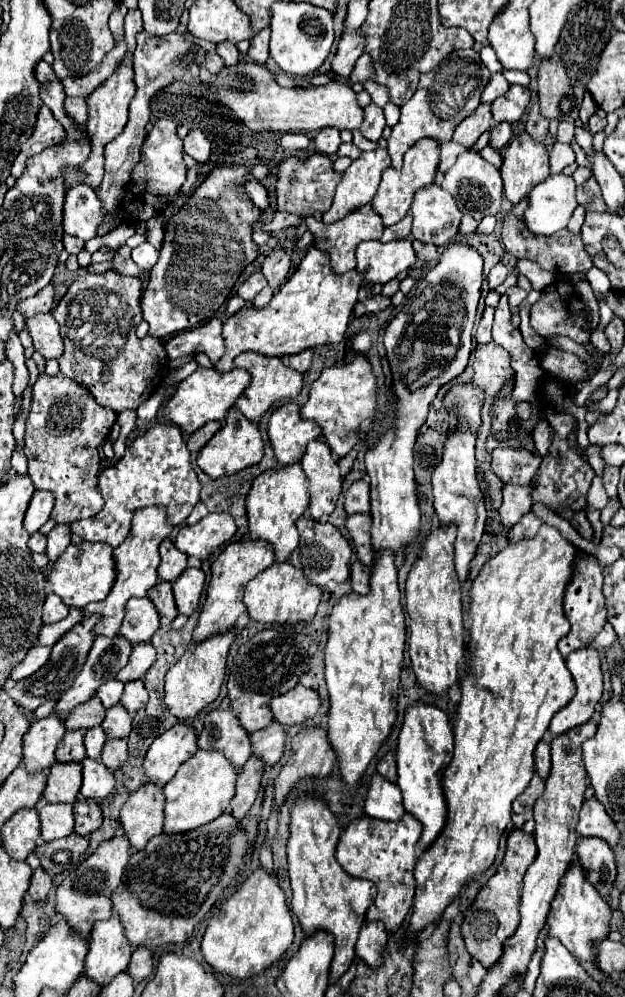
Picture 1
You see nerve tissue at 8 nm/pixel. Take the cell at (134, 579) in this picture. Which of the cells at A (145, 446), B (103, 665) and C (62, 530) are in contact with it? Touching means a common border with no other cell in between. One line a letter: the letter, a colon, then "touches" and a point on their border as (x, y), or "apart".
A: touches (145, 507)
B: touches (107, 635)
C: apart

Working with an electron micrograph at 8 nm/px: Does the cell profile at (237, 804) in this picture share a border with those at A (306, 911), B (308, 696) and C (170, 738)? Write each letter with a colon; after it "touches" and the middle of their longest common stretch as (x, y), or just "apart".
A: apart
B: apart
C: apart

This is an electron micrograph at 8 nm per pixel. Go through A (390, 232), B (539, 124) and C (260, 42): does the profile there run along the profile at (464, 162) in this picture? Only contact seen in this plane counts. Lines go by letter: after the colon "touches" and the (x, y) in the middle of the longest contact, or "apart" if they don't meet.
A: apart
B: apart
C: apart

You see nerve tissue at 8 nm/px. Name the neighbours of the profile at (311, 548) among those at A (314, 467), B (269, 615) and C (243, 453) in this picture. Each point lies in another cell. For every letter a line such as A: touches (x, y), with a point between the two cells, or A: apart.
A: touches (315, 519)
B: touches (305, 575)
C: apart

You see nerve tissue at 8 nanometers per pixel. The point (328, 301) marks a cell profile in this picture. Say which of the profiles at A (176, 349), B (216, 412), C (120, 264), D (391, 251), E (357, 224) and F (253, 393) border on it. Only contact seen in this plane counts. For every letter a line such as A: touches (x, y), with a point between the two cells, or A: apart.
A: touches (224, 343)
B: touches (222, 370)
C: apart
D: touches (363, 275)
E: touches (331, 261)
F: touches (258, 353)

